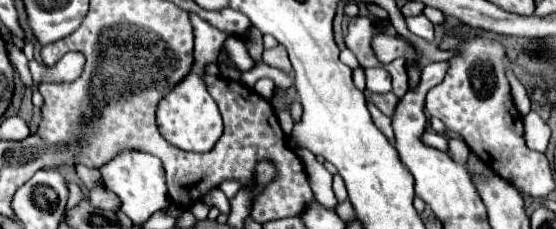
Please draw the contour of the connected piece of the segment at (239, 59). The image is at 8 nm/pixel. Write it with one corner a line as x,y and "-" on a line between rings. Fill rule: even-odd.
230,36
230,38
226,40
224,48
226,48
228,56
232,58
232,62
236,64
236,68
240,68
242,72
244,72
244,70
252,70
252,68
256,66
256,60
250,58
250,54
246,52
244,42
242,42
238,36

